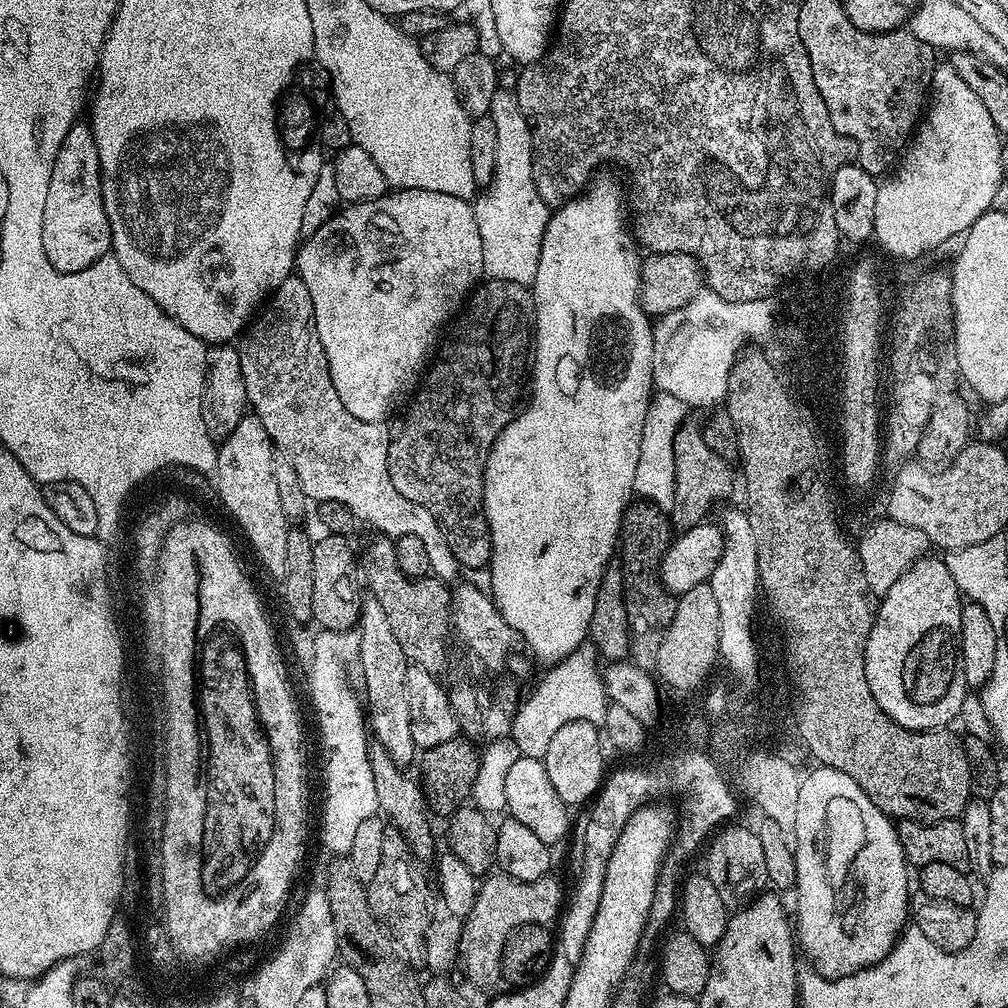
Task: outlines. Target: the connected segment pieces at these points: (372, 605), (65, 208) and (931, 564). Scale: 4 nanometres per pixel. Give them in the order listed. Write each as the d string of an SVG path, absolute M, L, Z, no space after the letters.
M371 594L363 597L360 606L360 623L358 628L359 650L357 652L358 661L362 668L364 676L364 693L367 706L368 726L375 740L375 743L386 750L394 761L400 767L409 767L409 763L417 759L418 749L416 743L411 737L410 727L410 705L407 701L406 691L406 670L409 662L402 653L402 646L398 643L398 638L394 635L394 630L391 629L390 622L386 619L386 614L382 611L382 606L378 602L378 598L374 598Z
M77 122L66 134L58 158L54 158L46 206L42 206L42 250L50 266L60 272L77 272L109 255L111 246L110 222L102 202L98 146L91 127Z
M932 554L907 568L879 601L872 629L864 643L864 669L876 705L898 722L898 726L927 732L951 725L951 720L959 717L964 698L970 692L964 677L964 663L960 660L961 607L962 593L952 577L952 568L935 560Z

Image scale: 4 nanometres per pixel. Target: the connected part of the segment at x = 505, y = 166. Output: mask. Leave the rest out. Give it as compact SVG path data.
M498 90L494 94L494 102L492 103L492 110L490 113L494 127L498 129L498 162L496 163L496 172L492 175L491 184L487 185L486 192L488 196L483 194L477 195L474 200L474 207L476 210L476 221L478 222L478 234L482 234L482 262L484 263L484 276L494 280L505 280L506 282L518 282L525 286L531 285L532 279L538 274L538 258L542 250L542 238L544 231L548 225L548 217L550 215L550 205L542 199L538 194L538 186L534 186L534 174L532 173L532 135L528 129L526 118L522 114L522 110L516 101L515 91Z

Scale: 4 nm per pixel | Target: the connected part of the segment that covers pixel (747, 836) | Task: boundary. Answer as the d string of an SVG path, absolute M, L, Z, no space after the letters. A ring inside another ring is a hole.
M729 823L721 827L711 837L707 845L708 857L702 865L703 871L714 882L714 890L718 890L718 898L729 910L739 910L756 899L765 891L768 884L766 861L762 850L762 842L758 842L758 834L751 827L743 828L740 824Z

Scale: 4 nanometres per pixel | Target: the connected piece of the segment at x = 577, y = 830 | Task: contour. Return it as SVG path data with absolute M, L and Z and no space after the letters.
M585 807L576 822L574 822L570 834L570 852L568 854L568 866L572 875L576 876L576 884L570 897L566 909L563 911L560 924L560 932L557 931L556 941L553 947L551 962L553 964L568 964L568 988L564 988L564 999L568 999L572 984L576 984L576 971L578 965L584 964L586 954L586 942L592 940L592 928L594 926L595 916L600 916L600 904L602 903L602 893L604 888L608 888L608 868L612 861L612 856L616 856L616 847L618 847L618 838L624 836L626 824L620 824L620 828L600 828L604 836L612 836L612 844L608 848L600 848L600 868L596 864L588 864L588 824L592 824L592 807Z

